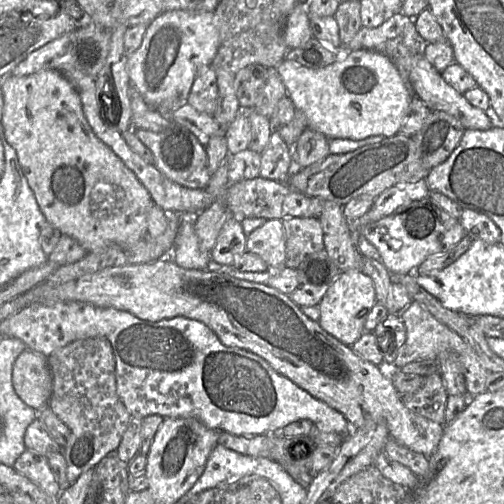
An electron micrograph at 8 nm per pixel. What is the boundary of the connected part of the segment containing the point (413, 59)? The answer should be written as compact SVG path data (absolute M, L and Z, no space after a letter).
M399 12L377 28L361 27L347 49L370 50L386 56L410 87L409 76L412 67L424 55L424 44L416 30L414 18Z

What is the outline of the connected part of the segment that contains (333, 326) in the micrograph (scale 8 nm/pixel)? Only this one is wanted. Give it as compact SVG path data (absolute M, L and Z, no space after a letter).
M358 270L340 272L318 304L319 325L347 346L352 346L365 332L364 325L372 307L377 303L372 280Z

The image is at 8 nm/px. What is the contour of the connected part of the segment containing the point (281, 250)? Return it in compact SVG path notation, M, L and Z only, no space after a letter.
M267 219L246 236L246 251L260 256L271 271L284 266L286 257L285 234L280 219Z

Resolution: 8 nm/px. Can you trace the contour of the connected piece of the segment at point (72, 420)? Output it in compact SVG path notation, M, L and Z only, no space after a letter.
M106 338L73 341L52 352L47 357L47 363L52 375L49 407L70 430L62 453L66 462L67 482L71 484L105 456L115 453L131 415L117 395L115 360Z

